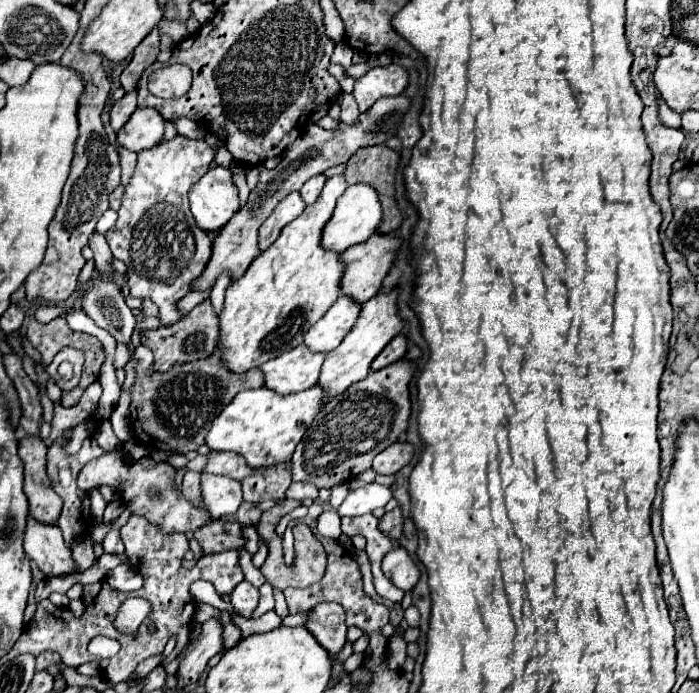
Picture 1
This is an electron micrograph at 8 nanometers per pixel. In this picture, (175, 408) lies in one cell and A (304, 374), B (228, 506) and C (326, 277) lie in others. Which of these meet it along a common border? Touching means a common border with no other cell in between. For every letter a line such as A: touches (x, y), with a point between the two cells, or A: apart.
A: touches (262, 375)
B: apart
C: touches (231, 370)

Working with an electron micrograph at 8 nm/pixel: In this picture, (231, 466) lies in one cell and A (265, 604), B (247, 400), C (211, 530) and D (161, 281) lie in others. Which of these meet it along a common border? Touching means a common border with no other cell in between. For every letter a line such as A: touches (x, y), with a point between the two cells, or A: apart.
A: apart
B: touches (235, 453)
C: apart
D: apart

